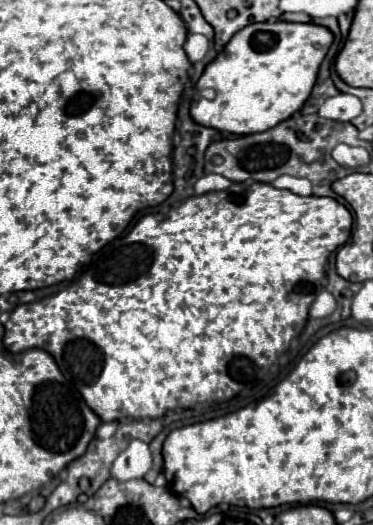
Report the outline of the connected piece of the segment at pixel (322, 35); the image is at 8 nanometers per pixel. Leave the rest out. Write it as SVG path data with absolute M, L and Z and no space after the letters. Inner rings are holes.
M269 20L245 26L229 40L217 58L207 64L203 76L197 80L197 90L213 88L217 96L205 100L195 94L191 100L193 120L201 126L237 136L275 128L279 122L301 110L309 98L319 64L331 42L333 34L317 24Z

